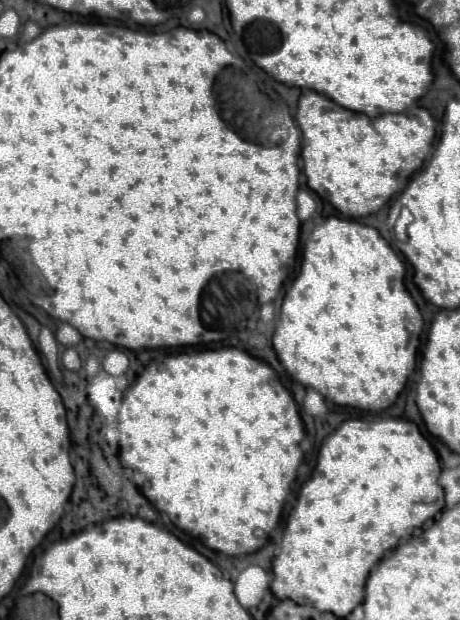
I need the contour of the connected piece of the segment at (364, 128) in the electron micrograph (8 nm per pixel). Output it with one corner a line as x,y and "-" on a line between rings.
309,90
299,98
297,108
307,184
319,196
325,192
327,200
343,216
351,218
375,214
387,204
405,186
409,176
421,168
436,135
433,116
421,106
413,106
401,114
377,116
373,124
369,116
341,108
325,94

